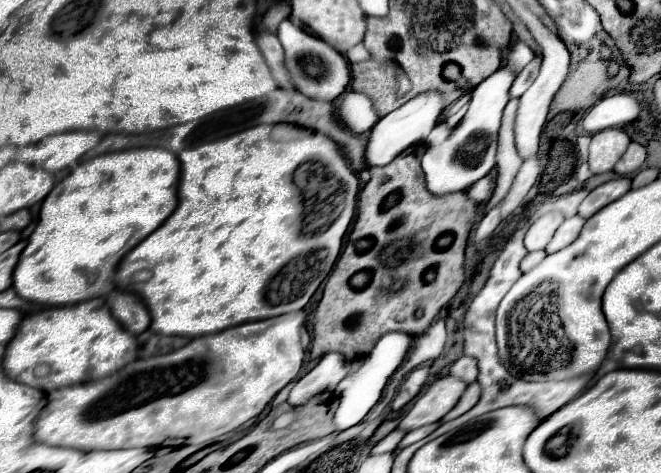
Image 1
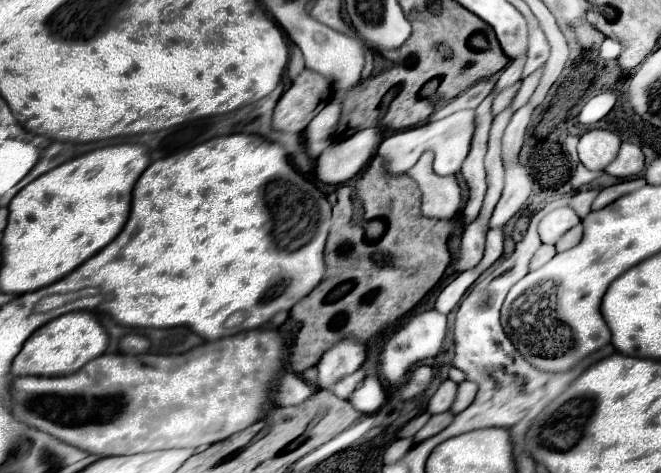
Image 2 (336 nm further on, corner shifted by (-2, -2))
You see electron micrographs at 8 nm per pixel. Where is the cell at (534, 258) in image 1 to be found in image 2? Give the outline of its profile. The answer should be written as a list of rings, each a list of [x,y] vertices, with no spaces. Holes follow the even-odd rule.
[[[543,244],[537,252],[535,252],[535,256],[531,258],[531,264],[529,264],[529,268],[531,270],[535,270],[535,268],[539,268],[539,266],[543,266],[545,262],[549,262],[553,256],[555,256],[557,252],[555,252],[555,248],[553,246],[547,246],[547,244]]]

